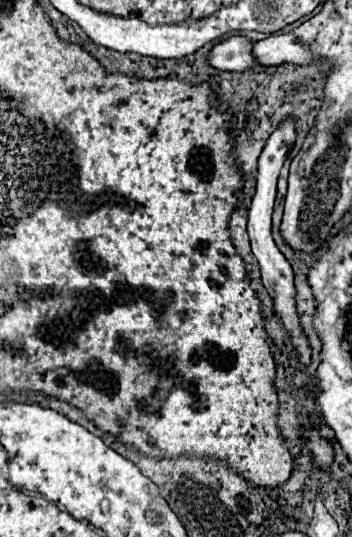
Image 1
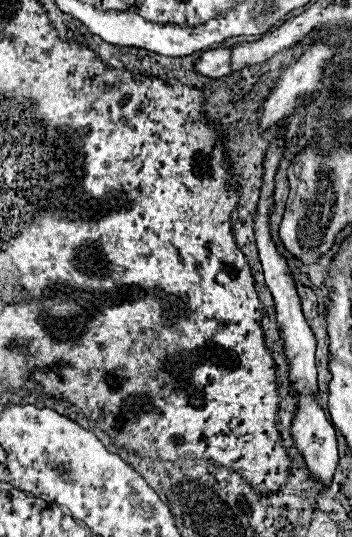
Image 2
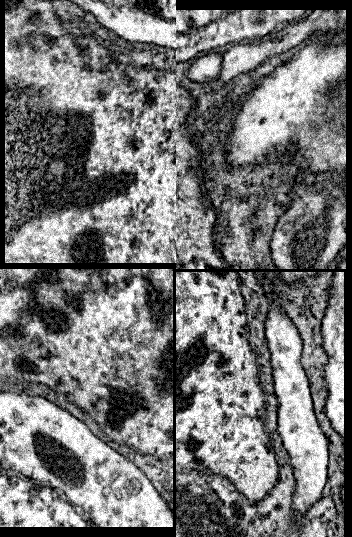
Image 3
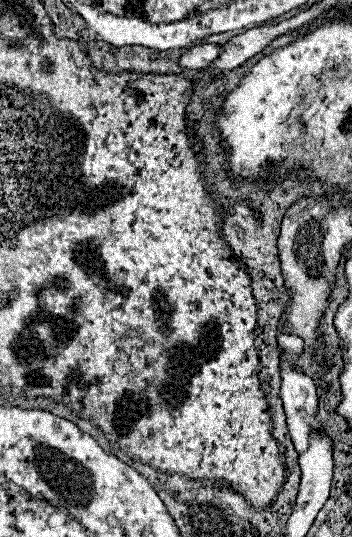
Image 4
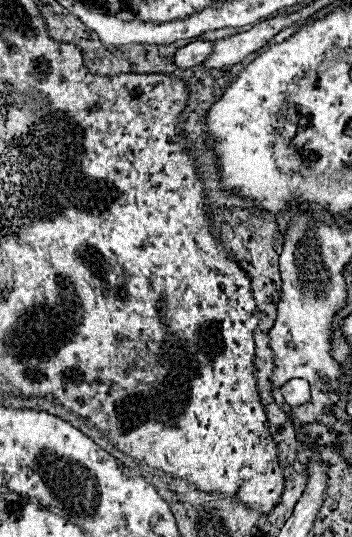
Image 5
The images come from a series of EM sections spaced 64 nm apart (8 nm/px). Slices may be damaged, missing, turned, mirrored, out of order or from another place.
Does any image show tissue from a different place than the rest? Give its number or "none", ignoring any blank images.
none

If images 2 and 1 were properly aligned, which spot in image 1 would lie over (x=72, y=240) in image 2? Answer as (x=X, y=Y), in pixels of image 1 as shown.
(x=69, y=235)

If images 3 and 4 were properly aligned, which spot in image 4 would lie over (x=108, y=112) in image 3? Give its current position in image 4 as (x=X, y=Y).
(x=98, y=120)

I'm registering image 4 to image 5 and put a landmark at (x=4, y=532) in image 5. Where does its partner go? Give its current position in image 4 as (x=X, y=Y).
(x=4, y=528)

